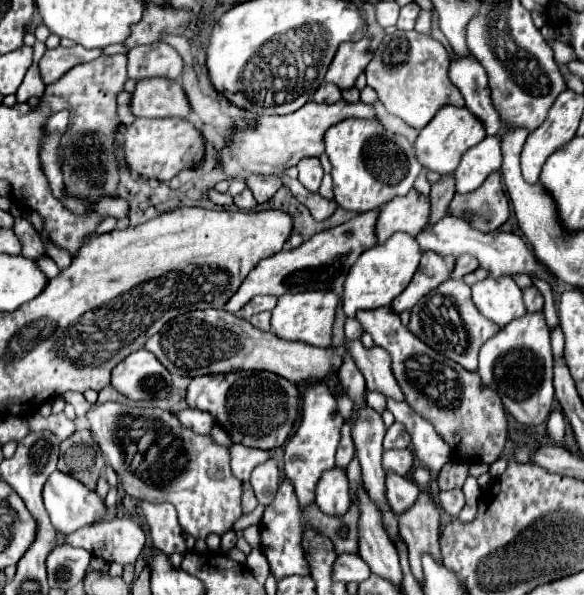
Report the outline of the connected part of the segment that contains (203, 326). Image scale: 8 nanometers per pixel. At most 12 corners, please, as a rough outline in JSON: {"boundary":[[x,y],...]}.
{"boundary":[[190,311],[144,345],[174,375],[326,379],[342,357]]}

